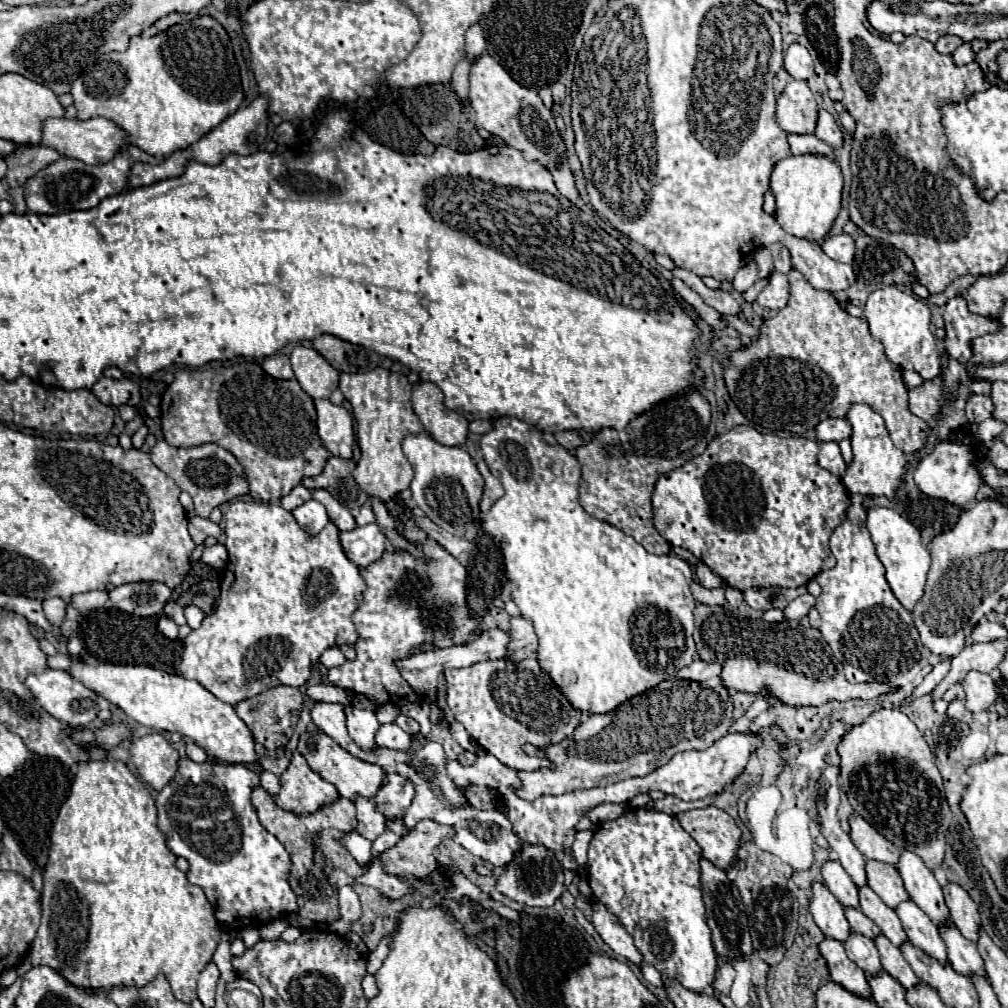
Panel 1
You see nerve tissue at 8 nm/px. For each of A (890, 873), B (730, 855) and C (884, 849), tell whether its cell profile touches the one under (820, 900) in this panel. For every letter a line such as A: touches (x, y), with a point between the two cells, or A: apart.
A: apart
B: apart
C: apart

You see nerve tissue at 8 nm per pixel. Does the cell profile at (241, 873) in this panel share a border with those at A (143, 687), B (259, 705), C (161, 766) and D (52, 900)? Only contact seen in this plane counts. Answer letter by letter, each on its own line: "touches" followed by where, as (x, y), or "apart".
A: touches (231, 762)
B: apart
C: touches (173, 776)
D: touches (206, 898)

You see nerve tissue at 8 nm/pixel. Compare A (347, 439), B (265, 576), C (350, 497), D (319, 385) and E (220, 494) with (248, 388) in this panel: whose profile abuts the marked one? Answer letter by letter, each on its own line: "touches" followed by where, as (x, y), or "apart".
A: touches (316, 428)
B: touches (266, 501)
C: touches (321, 470)
D: touches (303, 389)
E: touches (217, 445)

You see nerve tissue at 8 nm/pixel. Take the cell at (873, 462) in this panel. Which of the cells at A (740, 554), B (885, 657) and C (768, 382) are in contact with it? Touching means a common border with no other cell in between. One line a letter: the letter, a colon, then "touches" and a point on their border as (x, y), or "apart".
A: touches (844, 485)
B: touches (859, 493)
C: touches (883, 421)

